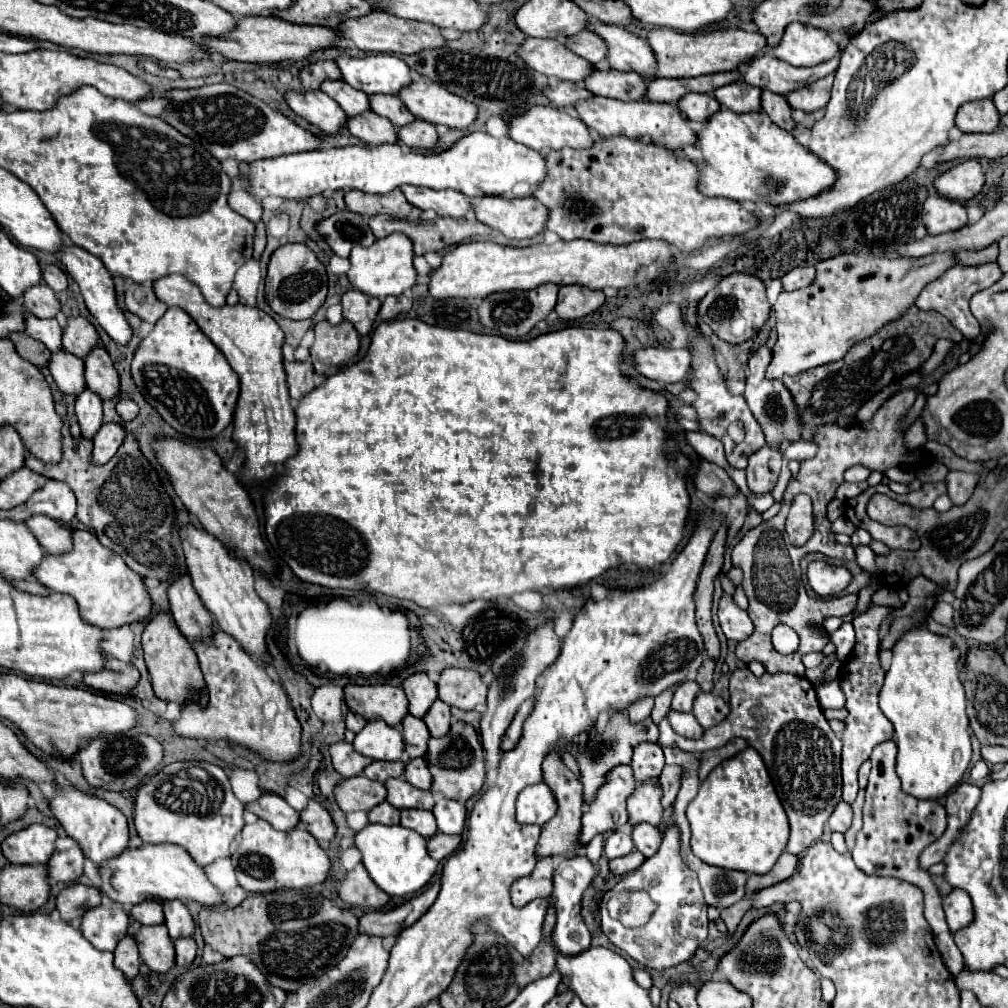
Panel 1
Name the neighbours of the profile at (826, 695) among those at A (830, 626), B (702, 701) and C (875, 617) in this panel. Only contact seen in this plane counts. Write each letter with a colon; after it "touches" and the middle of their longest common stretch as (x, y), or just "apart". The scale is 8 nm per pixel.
A: apart
B: apart
C: touches (842, 692)

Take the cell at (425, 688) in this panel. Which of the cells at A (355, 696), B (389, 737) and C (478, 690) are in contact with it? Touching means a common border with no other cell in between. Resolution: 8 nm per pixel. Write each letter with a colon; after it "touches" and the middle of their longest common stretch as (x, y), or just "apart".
A: touches (406, 698)
B: apart
C: touches (437, 688)

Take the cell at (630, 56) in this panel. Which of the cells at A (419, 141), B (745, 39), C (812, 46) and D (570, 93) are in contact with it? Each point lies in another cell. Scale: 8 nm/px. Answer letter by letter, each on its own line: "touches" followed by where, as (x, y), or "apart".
A: apart
B: touches (654, 56)
C: apart
D: apart

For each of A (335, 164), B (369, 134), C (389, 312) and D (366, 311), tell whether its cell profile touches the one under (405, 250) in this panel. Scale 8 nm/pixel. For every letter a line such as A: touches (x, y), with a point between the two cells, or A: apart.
A: apart
B: apart
C: touches (392, 295)
D: touches (367, 294)

